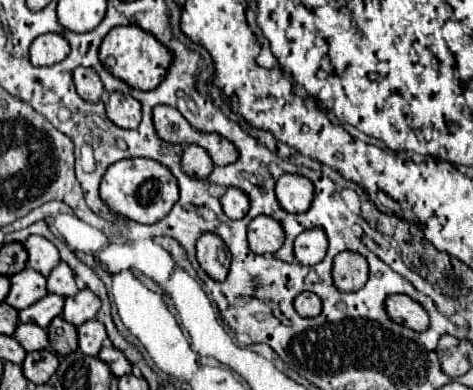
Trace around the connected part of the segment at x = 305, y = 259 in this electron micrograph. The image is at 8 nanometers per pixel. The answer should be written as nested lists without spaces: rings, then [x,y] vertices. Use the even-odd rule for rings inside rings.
[[[310,229],[310,231],[304,231],[296,237],[294,257],[300,265],[312,267],[324,259],[326,247],[328,247],[328,241],[326,241],[324,231],[322,229]]]

